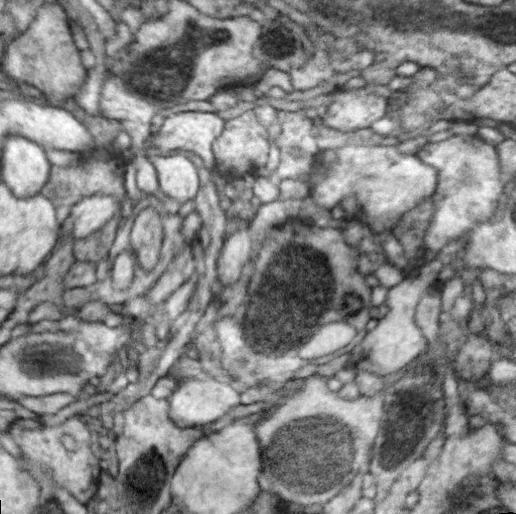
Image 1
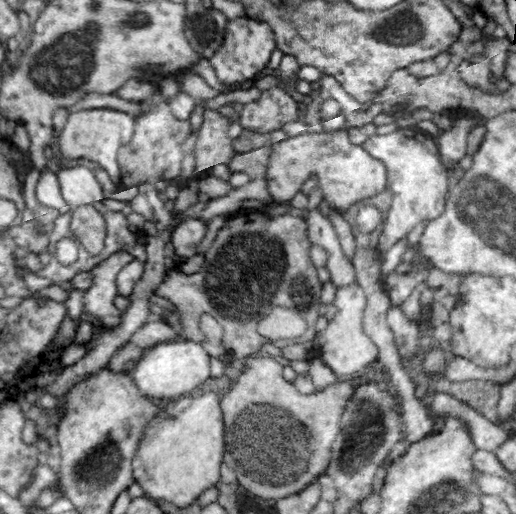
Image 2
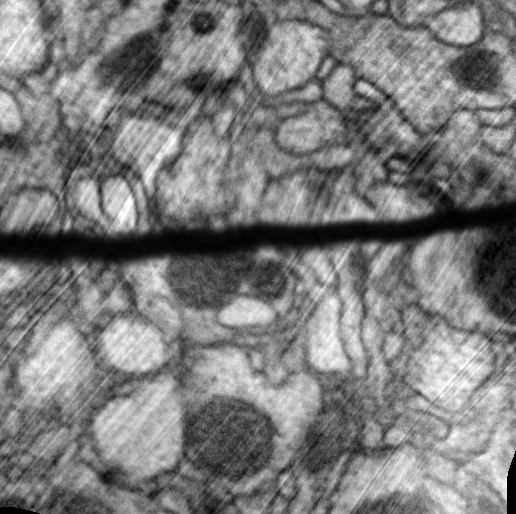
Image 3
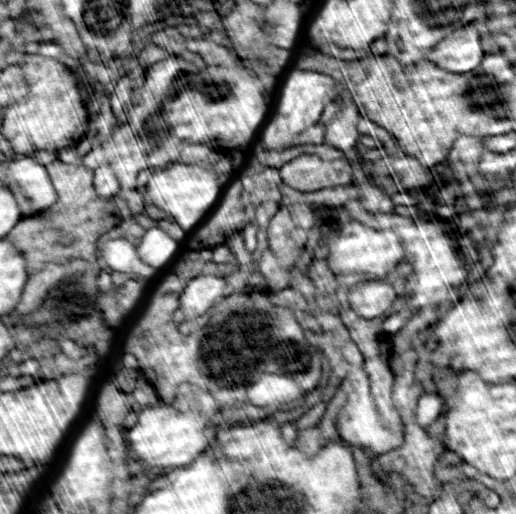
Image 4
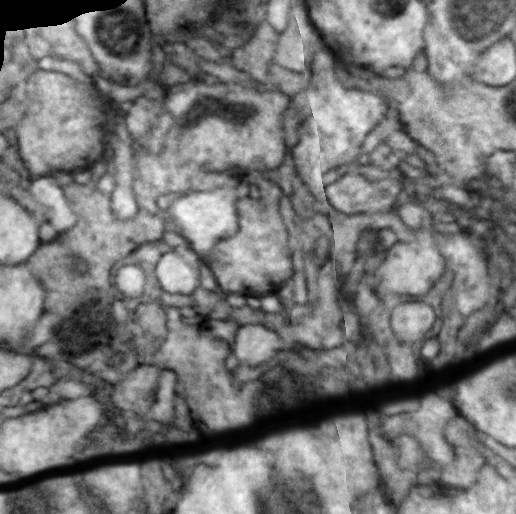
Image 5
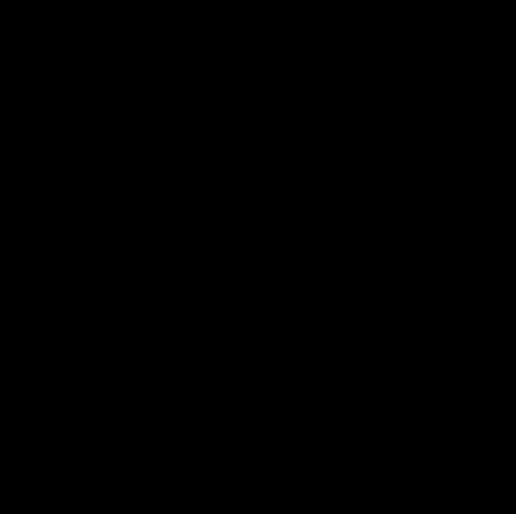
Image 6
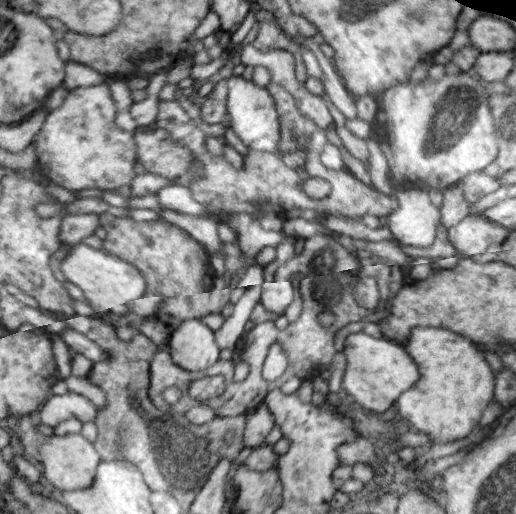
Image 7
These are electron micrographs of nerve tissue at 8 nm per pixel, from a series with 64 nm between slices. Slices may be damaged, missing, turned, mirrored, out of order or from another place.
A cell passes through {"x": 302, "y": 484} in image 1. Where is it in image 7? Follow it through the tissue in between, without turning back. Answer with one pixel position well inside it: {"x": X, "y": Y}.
{"x": 464, "y": 299}

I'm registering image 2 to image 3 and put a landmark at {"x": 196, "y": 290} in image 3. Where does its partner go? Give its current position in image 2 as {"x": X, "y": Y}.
{"x": 236, "y": 301}

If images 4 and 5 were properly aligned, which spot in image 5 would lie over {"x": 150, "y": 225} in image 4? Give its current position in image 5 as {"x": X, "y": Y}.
{"x": 165, "y": 251}

